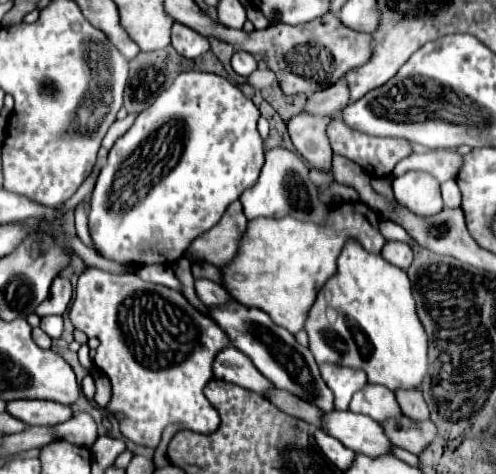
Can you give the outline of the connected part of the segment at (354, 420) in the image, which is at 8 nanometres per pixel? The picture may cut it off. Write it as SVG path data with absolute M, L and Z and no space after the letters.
M352 411L322 413L320 427L356 453L378 457L390 451L390 441L382 433L382 427L366 415Z

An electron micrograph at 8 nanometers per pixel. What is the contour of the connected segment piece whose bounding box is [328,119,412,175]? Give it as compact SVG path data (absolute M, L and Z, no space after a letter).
M334 119L328 129L328 139L336 155L348 157L366 171L380 171L388 175L398 161L412 153L406 139L370 137L342 125L342 119Z

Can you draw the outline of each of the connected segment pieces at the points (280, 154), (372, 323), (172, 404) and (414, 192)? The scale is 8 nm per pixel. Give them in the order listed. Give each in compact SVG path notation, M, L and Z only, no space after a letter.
M274 147L266 151L266 163L262 167L258 183L240 195L240 203L248 219L256 217L286 217L294 215L300 221L324 223L330 207L324 205L318 197L318 187L308 177L308 165L294 151L284 147Z
M346 241L338 257L338 267L334 277L330 277L318 291L314 305L308 311L304 329L308 333L316 363L336 363L354 369L364 369L368 383L384 385L390 391L420 387L428 369L428 337L416 315L416 303L412 297L412 287L404 269L388 263L382 255L368 253L358 241Z
M88 267L76 287L76 299L70 307L70 321L74 329L84 331L88 337L100 341L94 363L100 367L112 383L112 399L106 405L110 413L122 413L120 433L136 445L156 449L162 431L170 423L180 423L184 429L196 433L214 433L220 425L218 411L206 401L204 387L212 379L214 355L228 345L226 333L198 309L194 309L180 291L164 285L142 281L134 273L114 275L102 269Z
M406 171L392 181L394 197L420 217L430 217L442 211L440 183L424 171Z

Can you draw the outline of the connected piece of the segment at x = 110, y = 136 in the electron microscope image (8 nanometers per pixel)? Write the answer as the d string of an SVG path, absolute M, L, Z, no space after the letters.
M116 121L110 129L108 129L108 133L106 133L106 137L104 137L104 141L102 141L102 145L106 147L106 149L110 149L112 145L114 145L114 141L126 131L130 127L130 123L126 123L126 121Z

